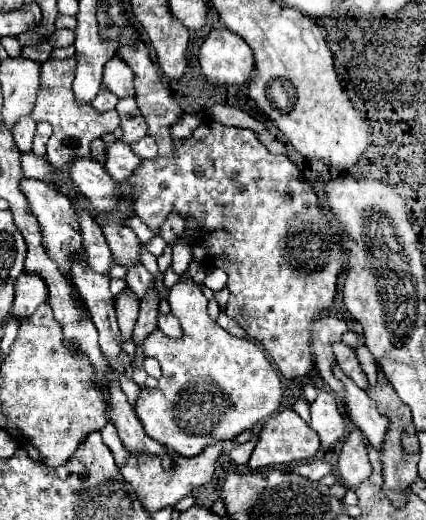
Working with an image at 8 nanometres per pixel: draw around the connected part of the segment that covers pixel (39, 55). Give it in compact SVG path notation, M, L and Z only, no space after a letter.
M23 48L21 56L29 58L29 60L47 60L49 58L49 48Z

